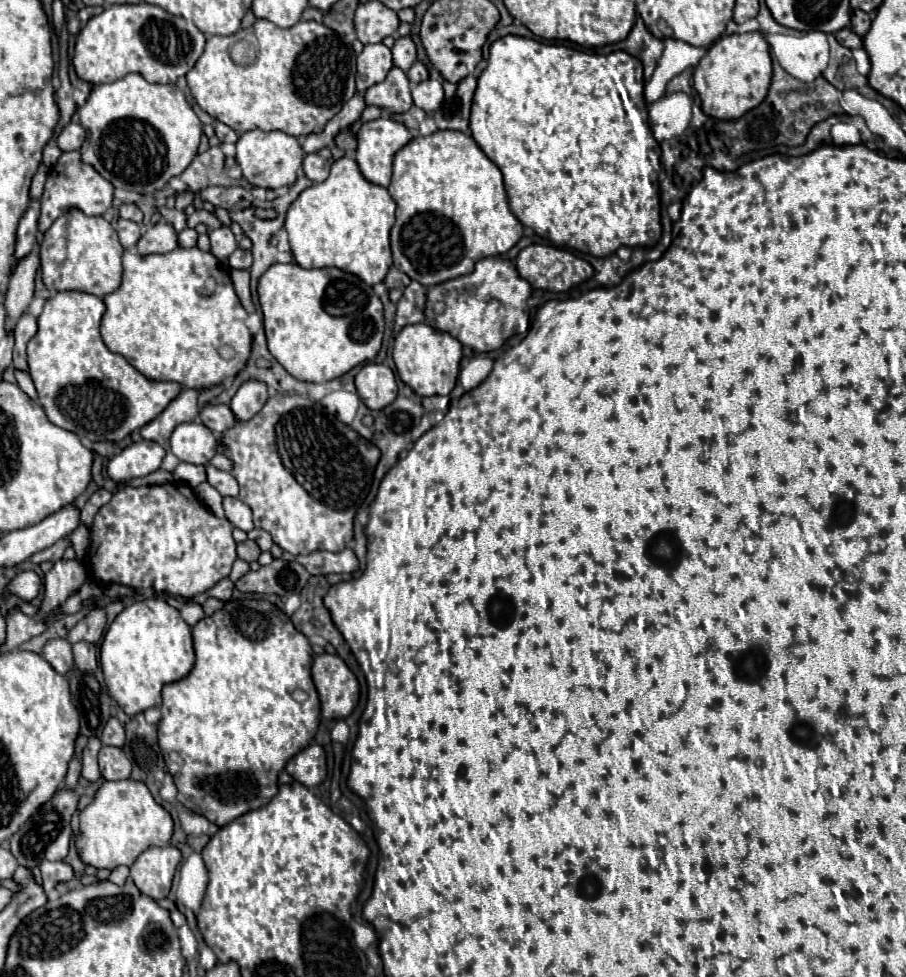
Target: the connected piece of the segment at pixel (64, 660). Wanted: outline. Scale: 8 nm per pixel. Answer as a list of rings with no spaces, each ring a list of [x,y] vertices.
[[[55,638],[49,640],[43,648],[43,658],[59,672],[59,674],[67,674],[73,668],[73,648],[67,640],[63,638]]]

